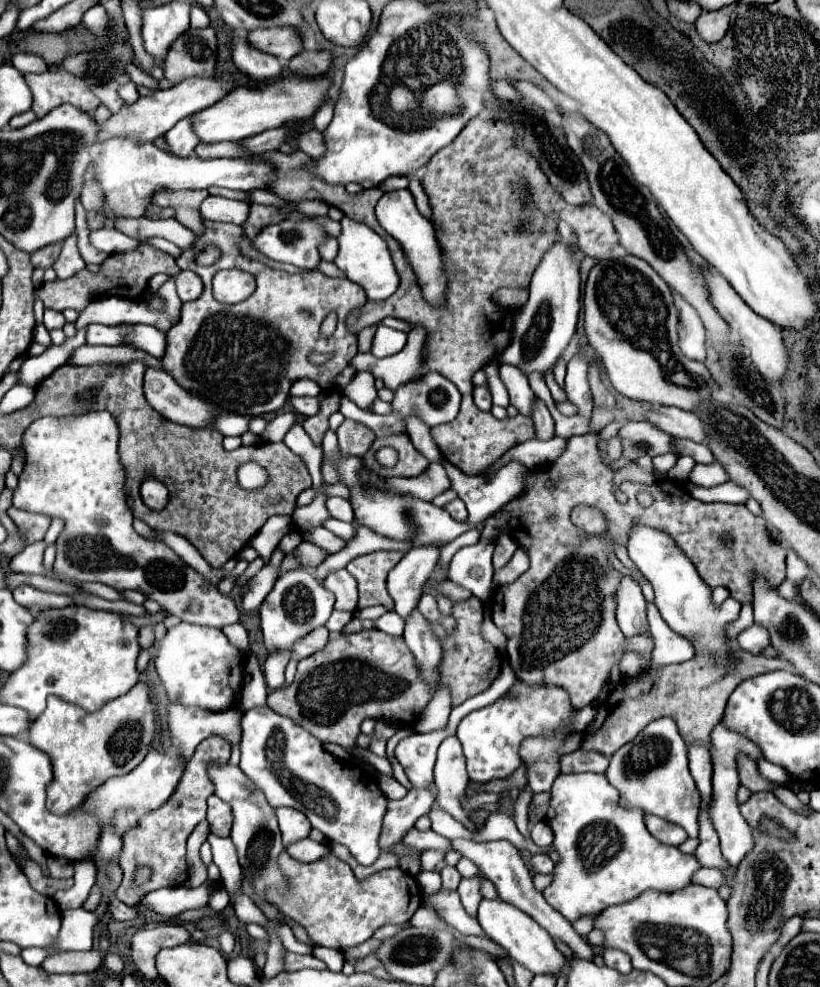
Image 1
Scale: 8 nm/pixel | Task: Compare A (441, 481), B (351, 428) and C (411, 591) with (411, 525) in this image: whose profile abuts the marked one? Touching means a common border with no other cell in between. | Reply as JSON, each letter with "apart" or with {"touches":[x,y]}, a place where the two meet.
{"A":{"touches":[406,493]},"B":{"touches":[341,450]},"C":{"touches":[427,545]}}

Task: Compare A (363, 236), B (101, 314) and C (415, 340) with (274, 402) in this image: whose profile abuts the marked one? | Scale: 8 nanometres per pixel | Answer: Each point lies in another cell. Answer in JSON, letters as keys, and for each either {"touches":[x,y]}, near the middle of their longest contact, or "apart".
{"A":{"touches":[360,286]},"B":{"touches":[177,318]},"C":{"touches":[351,358]}}

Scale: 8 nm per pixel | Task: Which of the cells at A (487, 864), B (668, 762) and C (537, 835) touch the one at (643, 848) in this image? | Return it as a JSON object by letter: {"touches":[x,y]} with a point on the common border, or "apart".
{"A":{"touches":[555,909]},"B":{"touches":[617,797]},"C":{"touches":[551,829]}}

